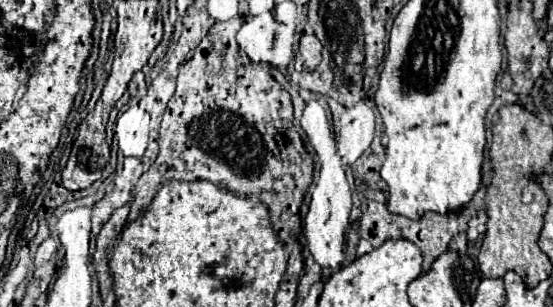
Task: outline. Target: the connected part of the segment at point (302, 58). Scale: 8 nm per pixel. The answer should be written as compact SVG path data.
M304 33L300 39L300 49L296 55L298 71L314 71L322 59L322 43L314 33Z

